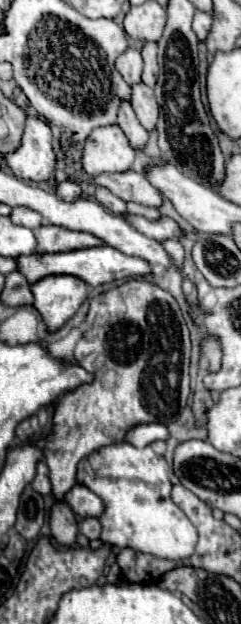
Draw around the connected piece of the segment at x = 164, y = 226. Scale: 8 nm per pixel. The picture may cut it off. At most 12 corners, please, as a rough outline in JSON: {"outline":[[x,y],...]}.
{"outline":[[131,213],[119,215],[143,235],[165,241],[181,237],[179,225],[161,217],[149,221]]}

